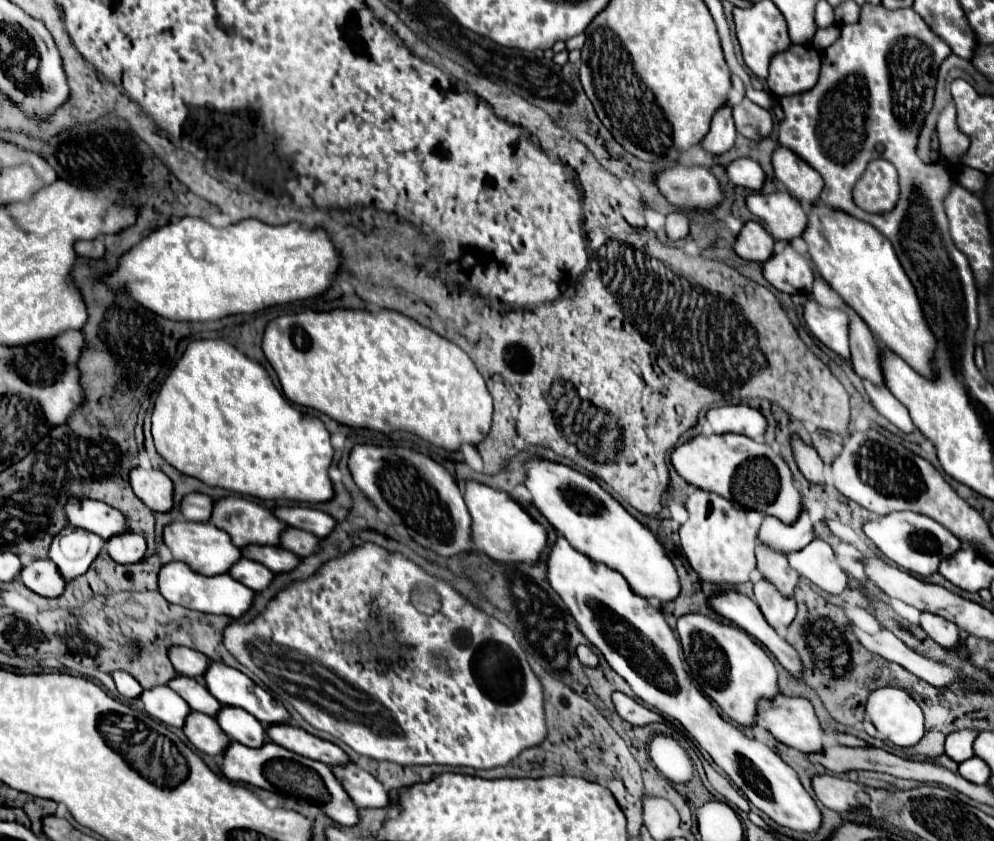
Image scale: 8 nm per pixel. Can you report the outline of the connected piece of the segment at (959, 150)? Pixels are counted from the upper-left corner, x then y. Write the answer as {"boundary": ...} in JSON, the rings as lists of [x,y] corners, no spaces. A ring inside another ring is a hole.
{"boundary":[[[946,103],[944,111],[940,113],[940,119],[938,119],[938,139],[940,139],[942,161],[946,161],[946,163],[954,161],[954,165],[964,155],[964,151],[970,145],[968,137],[964,133],[960,133],[960,129],[956,125],[956,107],[954,107],[954,103]]]}

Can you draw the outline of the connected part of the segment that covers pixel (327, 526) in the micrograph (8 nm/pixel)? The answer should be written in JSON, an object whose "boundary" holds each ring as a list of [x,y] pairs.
{"boundary":[[[280,507],[274,509],[274,515],[284,523],[288,523],[290,527],[300,527],[304,531],[310,531],[320,539],[328,537],[336,527],[336,519],[332,515],[308,507]]]}

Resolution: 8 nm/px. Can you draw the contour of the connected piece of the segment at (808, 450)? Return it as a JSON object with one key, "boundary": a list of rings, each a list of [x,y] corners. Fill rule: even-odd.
{"boundary":[[[798,437],[792,439],[792,447],[794,447],[794,455],[796,455],[796,463],[802,471],[802,475],[810,481],[810,483],[824,483],[824,463],[818,457],[814,447],[808,447],[806,443],[802,443]]]}

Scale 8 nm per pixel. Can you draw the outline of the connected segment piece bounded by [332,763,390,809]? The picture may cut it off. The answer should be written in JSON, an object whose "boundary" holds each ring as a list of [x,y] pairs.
{"boundary":[[[354,763],[332,769],[336,779],[344,785],[358,809],[380,809],[390,805],[390,795],[368,771],[358,769]]]}

